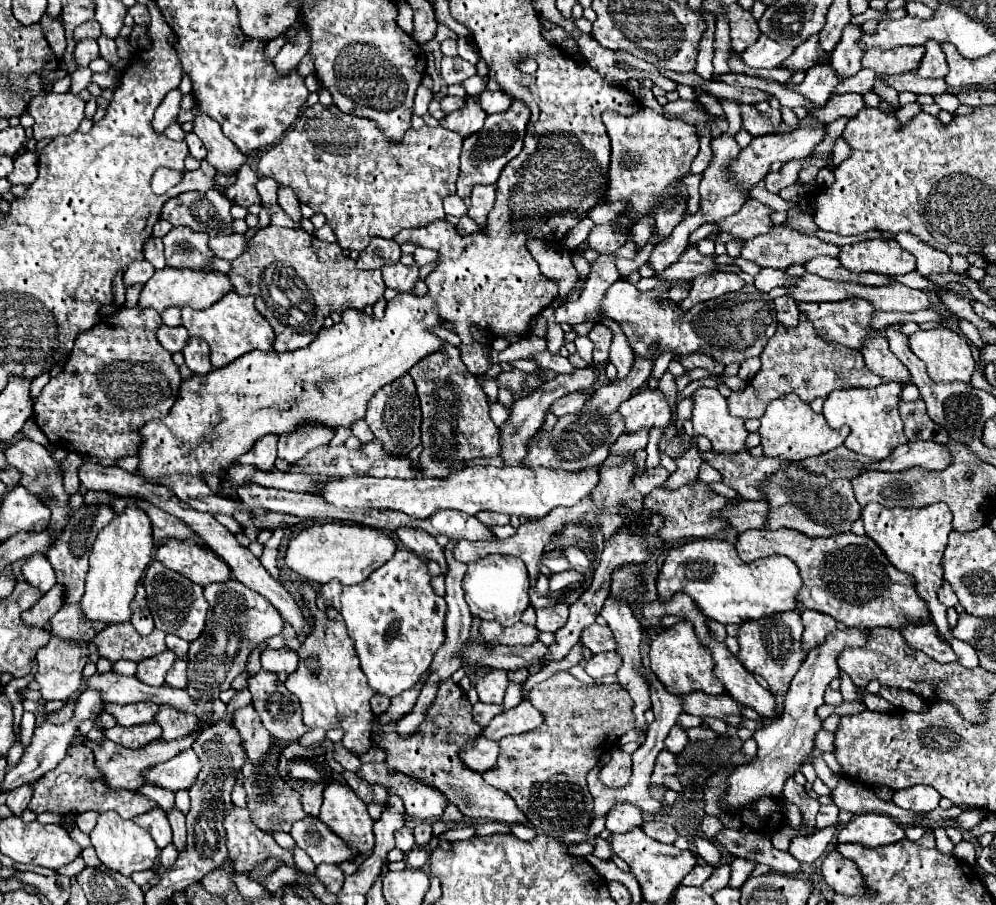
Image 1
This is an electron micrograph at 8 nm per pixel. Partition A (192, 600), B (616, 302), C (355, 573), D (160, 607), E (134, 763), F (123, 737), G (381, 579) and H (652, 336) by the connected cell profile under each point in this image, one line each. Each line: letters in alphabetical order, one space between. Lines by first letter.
A D
B H
C
E
F
G

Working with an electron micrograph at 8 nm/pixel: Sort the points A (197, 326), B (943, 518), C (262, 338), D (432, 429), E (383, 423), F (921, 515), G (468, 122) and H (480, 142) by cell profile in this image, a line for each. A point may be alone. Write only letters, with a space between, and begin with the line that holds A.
A C
B F
D
E
G
H

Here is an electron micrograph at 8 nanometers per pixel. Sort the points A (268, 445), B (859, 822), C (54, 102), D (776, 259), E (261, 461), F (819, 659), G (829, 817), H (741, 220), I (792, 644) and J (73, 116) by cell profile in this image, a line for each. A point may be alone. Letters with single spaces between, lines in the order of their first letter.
A E
B
C J
D
F
G
H
I

